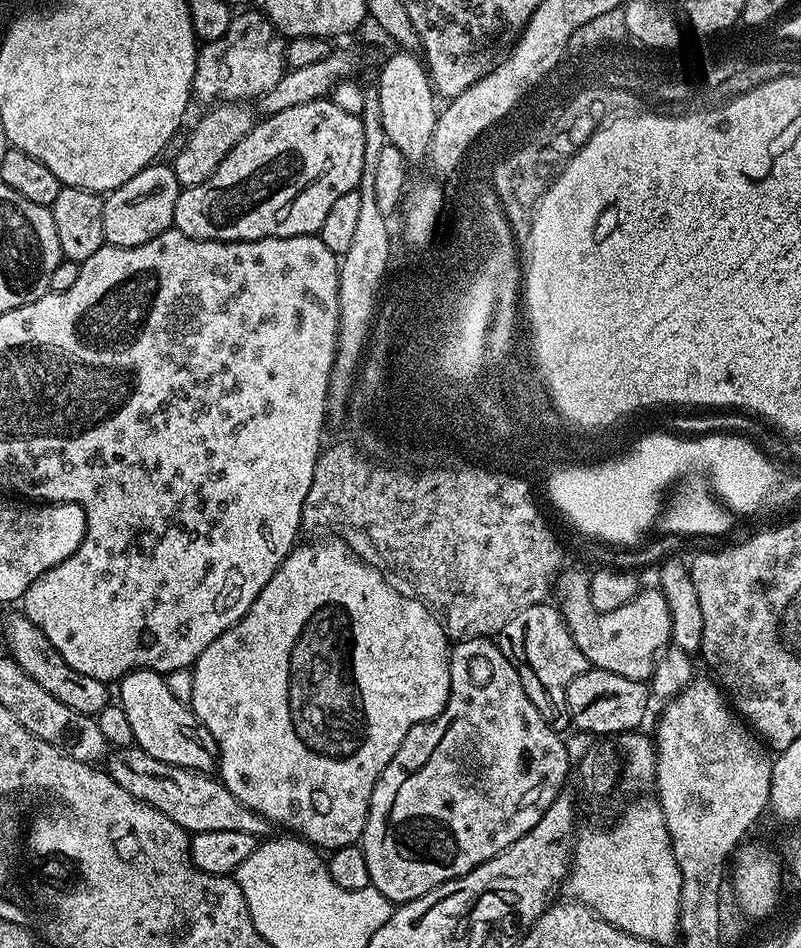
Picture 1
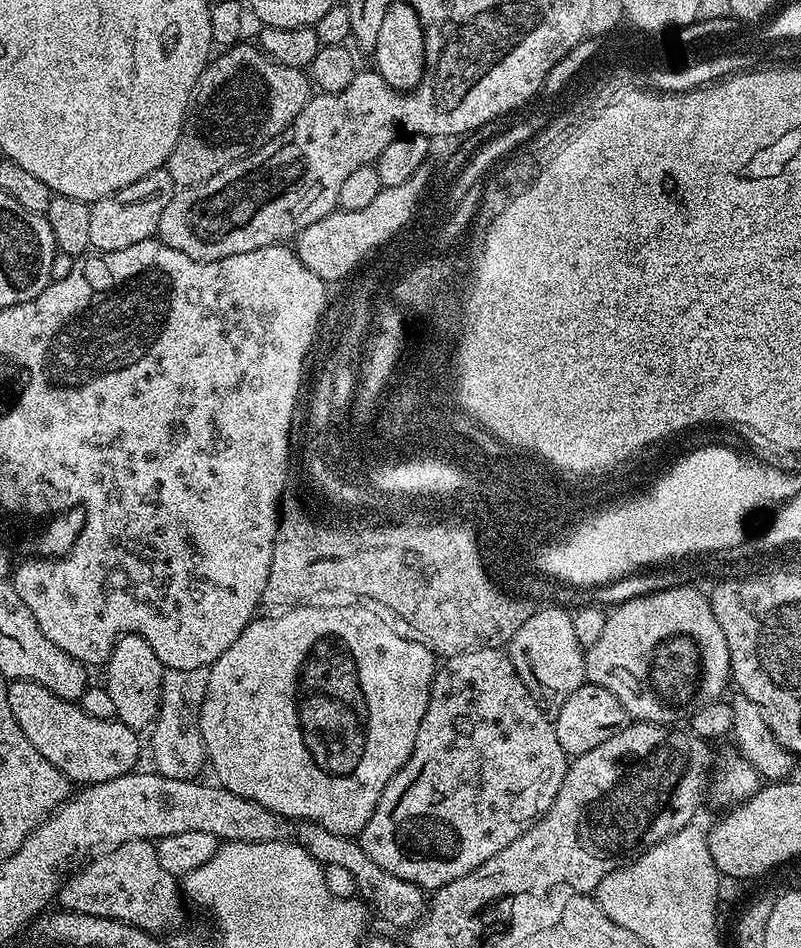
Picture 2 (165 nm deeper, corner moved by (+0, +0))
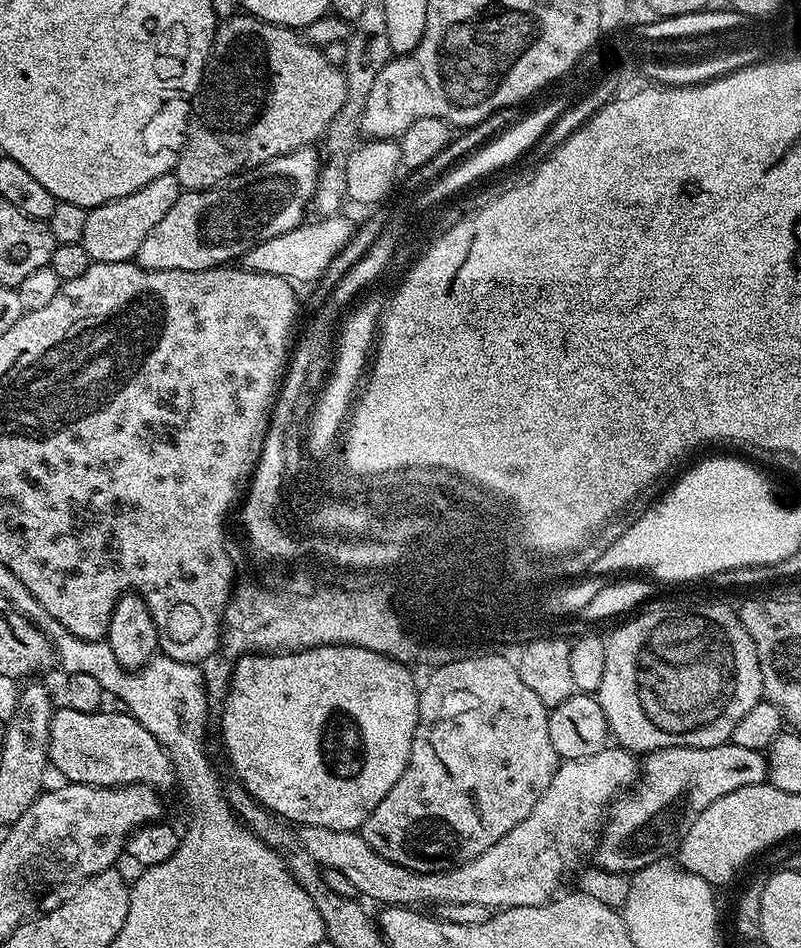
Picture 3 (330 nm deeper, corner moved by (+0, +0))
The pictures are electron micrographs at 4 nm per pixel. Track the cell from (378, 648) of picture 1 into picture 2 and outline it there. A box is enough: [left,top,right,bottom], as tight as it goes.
[200,602,438,838]

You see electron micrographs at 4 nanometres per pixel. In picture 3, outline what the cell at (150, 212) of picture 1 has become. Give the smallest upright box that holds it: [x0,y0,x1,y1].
[80,174,182,264]

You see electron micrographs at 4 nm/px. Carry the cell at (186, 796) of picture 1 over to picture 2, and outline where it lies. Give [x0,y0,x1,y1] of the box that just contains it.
[295,822,426,930]

